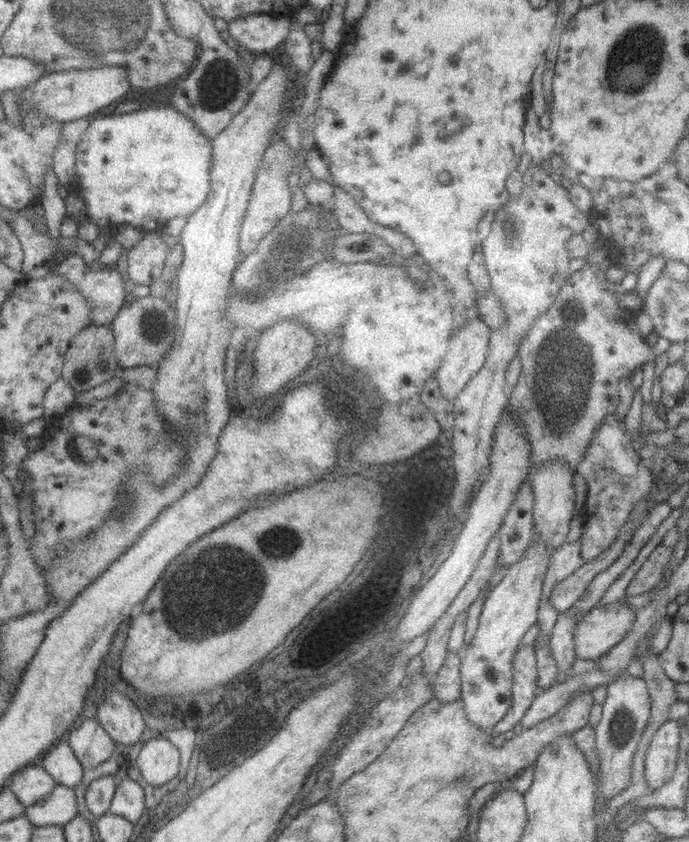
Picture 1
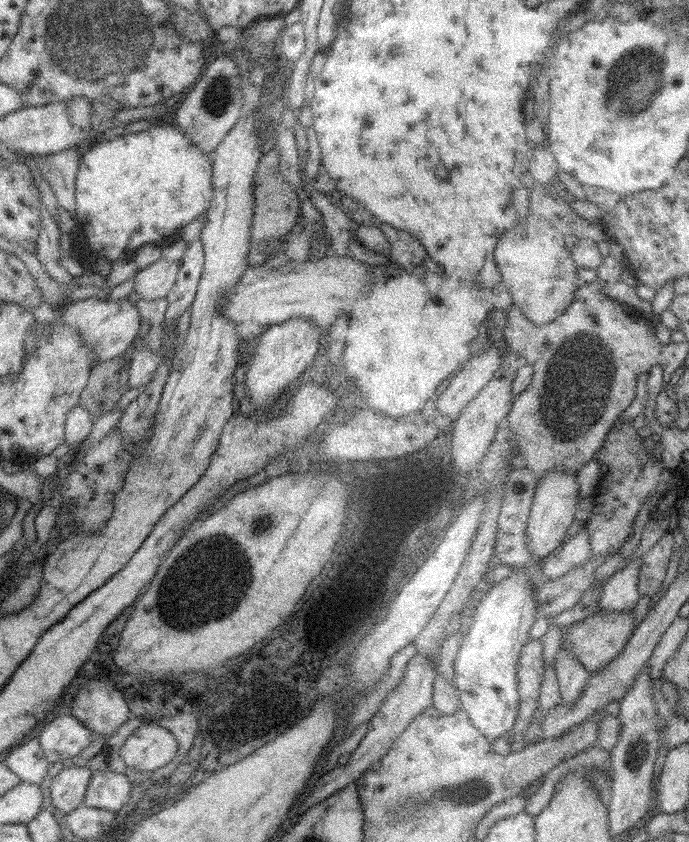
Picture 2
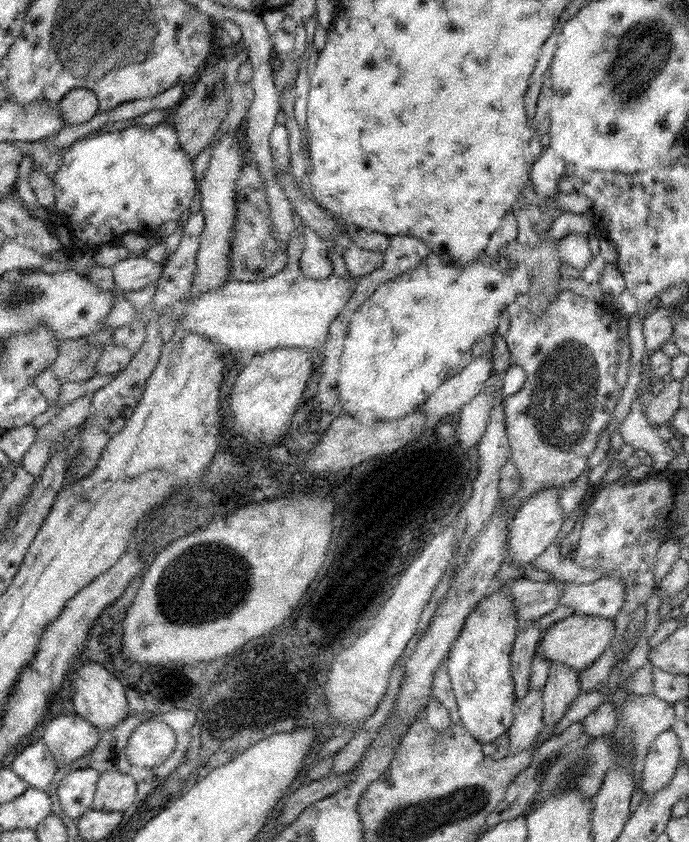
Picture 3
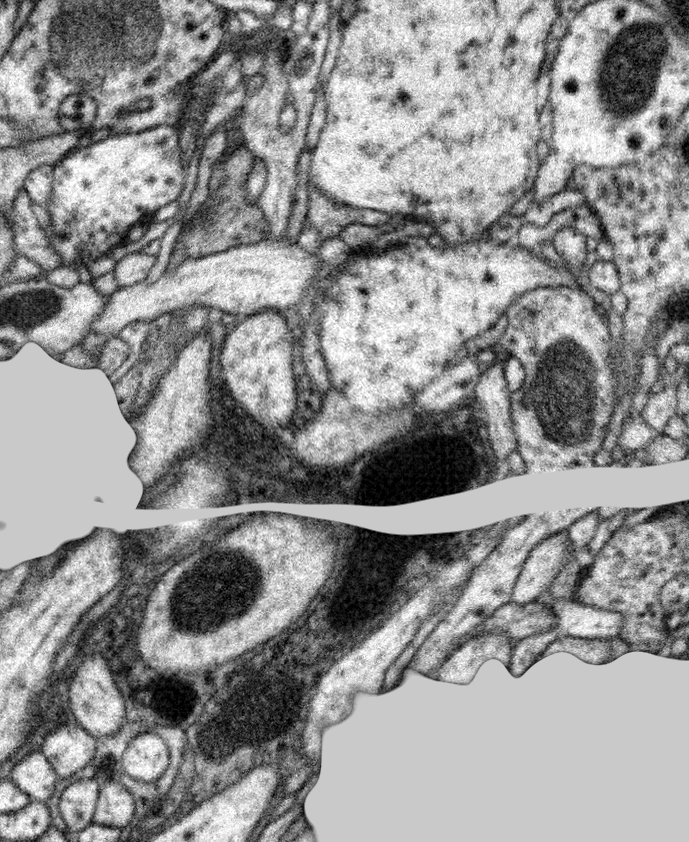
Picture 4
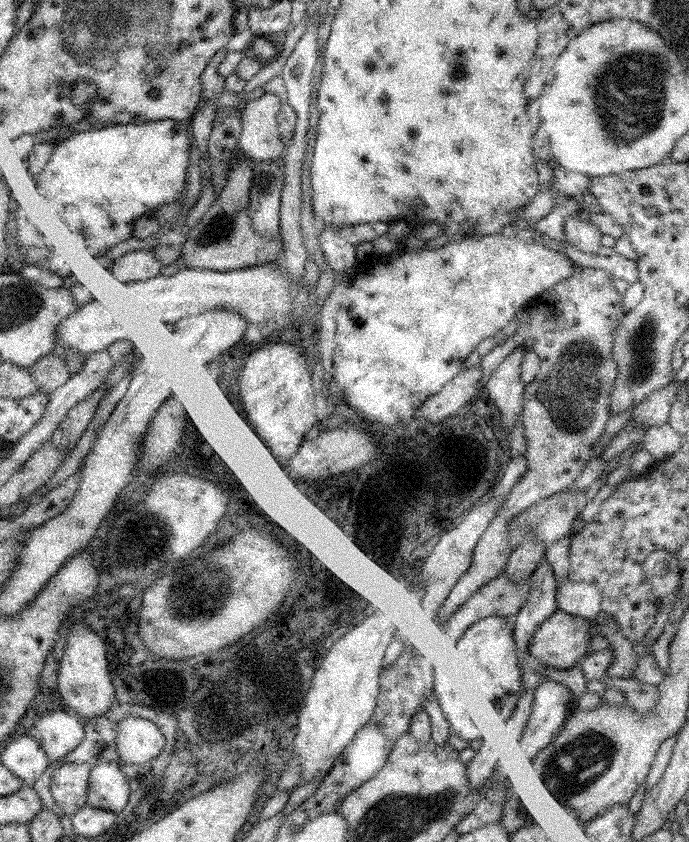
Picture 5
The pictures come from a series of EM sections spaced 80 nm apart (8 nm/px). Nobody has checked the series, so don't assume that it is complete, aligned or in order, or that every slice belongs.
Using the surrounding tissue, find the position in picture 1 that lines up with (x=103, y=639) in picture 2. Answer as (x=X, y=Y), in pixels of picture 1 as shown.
(x=111, y=638)

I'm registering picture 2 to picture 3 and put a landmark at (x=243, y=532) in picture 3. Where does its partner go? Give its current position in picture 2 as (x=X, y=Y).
(x=241, y=523)

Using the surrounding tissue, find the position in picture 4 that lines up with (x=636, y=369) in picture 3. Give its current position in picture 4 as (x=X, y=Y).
(x=636, y=368)

